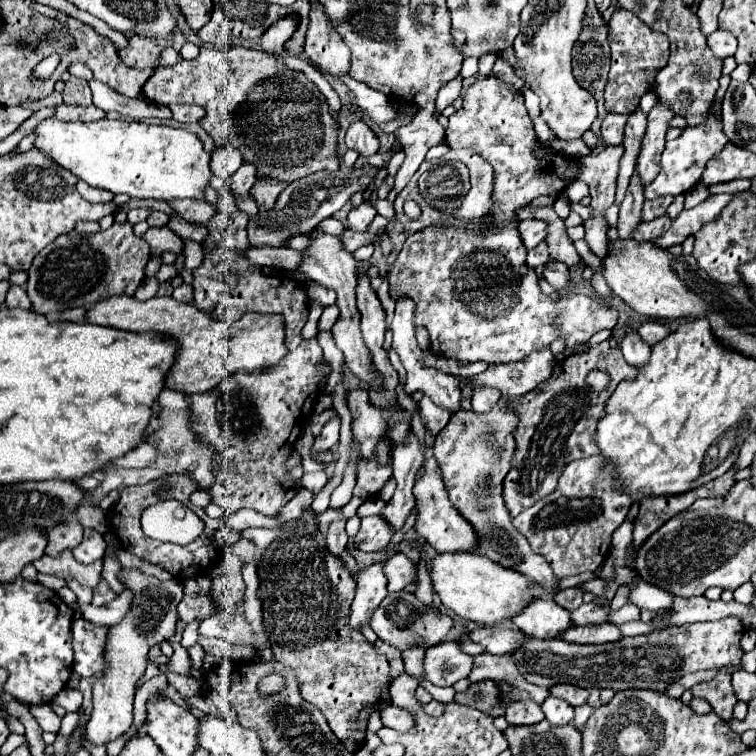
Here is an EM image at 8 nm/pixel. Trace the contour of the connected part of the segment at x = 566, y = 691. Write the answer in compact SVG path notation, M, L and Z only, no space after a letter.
M569 683L553 685L549 691L551 691L553 695L557 695L557 697L561 697L561 699L569 701L573 707L577 707L577 705L585 703L585 701L587 701L587 697L589 697L589 693L587 693L585 689L581 689L581 687L577 687L577 685L569 685Z

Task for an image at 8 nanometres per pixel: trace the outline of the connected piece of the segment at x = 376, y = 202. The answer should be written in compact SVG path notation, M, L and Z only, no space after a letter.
M367 193L365 200L370 202L377 210L377 213L388 219L390 222L394 216L394 203L390 202L388 199L374 199L371 193Z

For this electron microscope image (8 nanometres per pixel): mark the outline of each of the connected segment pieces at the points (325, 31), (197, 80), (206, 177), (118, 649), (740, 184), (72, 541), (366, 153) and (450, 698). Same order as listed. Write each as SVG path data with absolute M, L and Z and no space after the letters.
M321 5L311 9L309 13L309 29L305 37L305 55L307 59L327 75L341 79L349 73L351 67L351 51L345 41L333 33L333 25L325 13L321 13Z
M201 47L201 59L182 59L177 65L173 67L160 67L155 70L154 74L148 79L143 86L143 95L149 103L155 103L155 105L177 105L177 103L195 103L195 105L201 105L205 109L205 117L201 119L203 123L203 129L207 129L207 133L217 141L217 145L223 145L225 139L229 145L237 147L243 155L243 161L245 163L253 163L257 167L257 177L273 177L273 179L279 179L279 181L297 181L301 177L307 177L307 175L313 175L317 171L337 171L339 169L339 161L335 159L337 155L337 131L335 131L335 121L329 113L329 105L327 105L327 99L325 95L317 89L317 85L307 79L301 71L293 71L285 65L281 65L279 61L275 61L271 55L263 53L263 51L255 51L255 49L247 49L247 47L229 47L229 49L217 49L217 47Z
M49 117L37 125L35 135L35 147L53 157L57 165L73 171L91 187L107 189L111 193L127 193L133 199L203 201L205 189L213 177L209 167L211 157L203 149L201 139L185 129L109 119L65 123Z
M123 569L119 573L119 579L129 589L135 591L135 601L133 601L133 609L129 611L129 617L125 617L125 621L115 625L107 639L105 659L109 663L109 669L105 669L103 677L93 685L93 711L85 727L87 741L91 745L107 745L109 741L115 741L117 737L127 733L129 727L133 725L135 683L145 671L147 651L151 645L161 643L175 633L175 623L177 623L175 607L183 597L183 585L173 579L159 581L131 569Z
M737 179L727 183L719 183L709 186L708 189L711 194L729 193L736 194L747 191L751 187L751 181L747 179Z
M69 521L69 525L57 525L57 529L51 529L49 543L45 553L51 557L61 555L65 549L75 549L81 543L83 527L77 521Z
M357 121L347 129L345 143L349 149L355 149L359 157L373 157L379 151L379 139L363 121Z
M427 680L419 681L418 684L424 687L432 696L433 699L447 704L454 701L455 690L453 687L439 687L433 685Z

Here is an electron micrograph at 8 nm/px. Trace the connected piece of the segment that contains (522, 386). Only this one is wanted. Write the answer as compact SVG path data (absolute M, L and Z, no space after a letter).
M549 349L531 353L523 361L517 363L505 363L505 365L489 365L487 371L483 371L471 379L472 390L477 387L494 387L501 391L503 399L513 399L519 395L525 395L533 391L541 381L549 379L549 373L553 369L553 355L549 365Z

